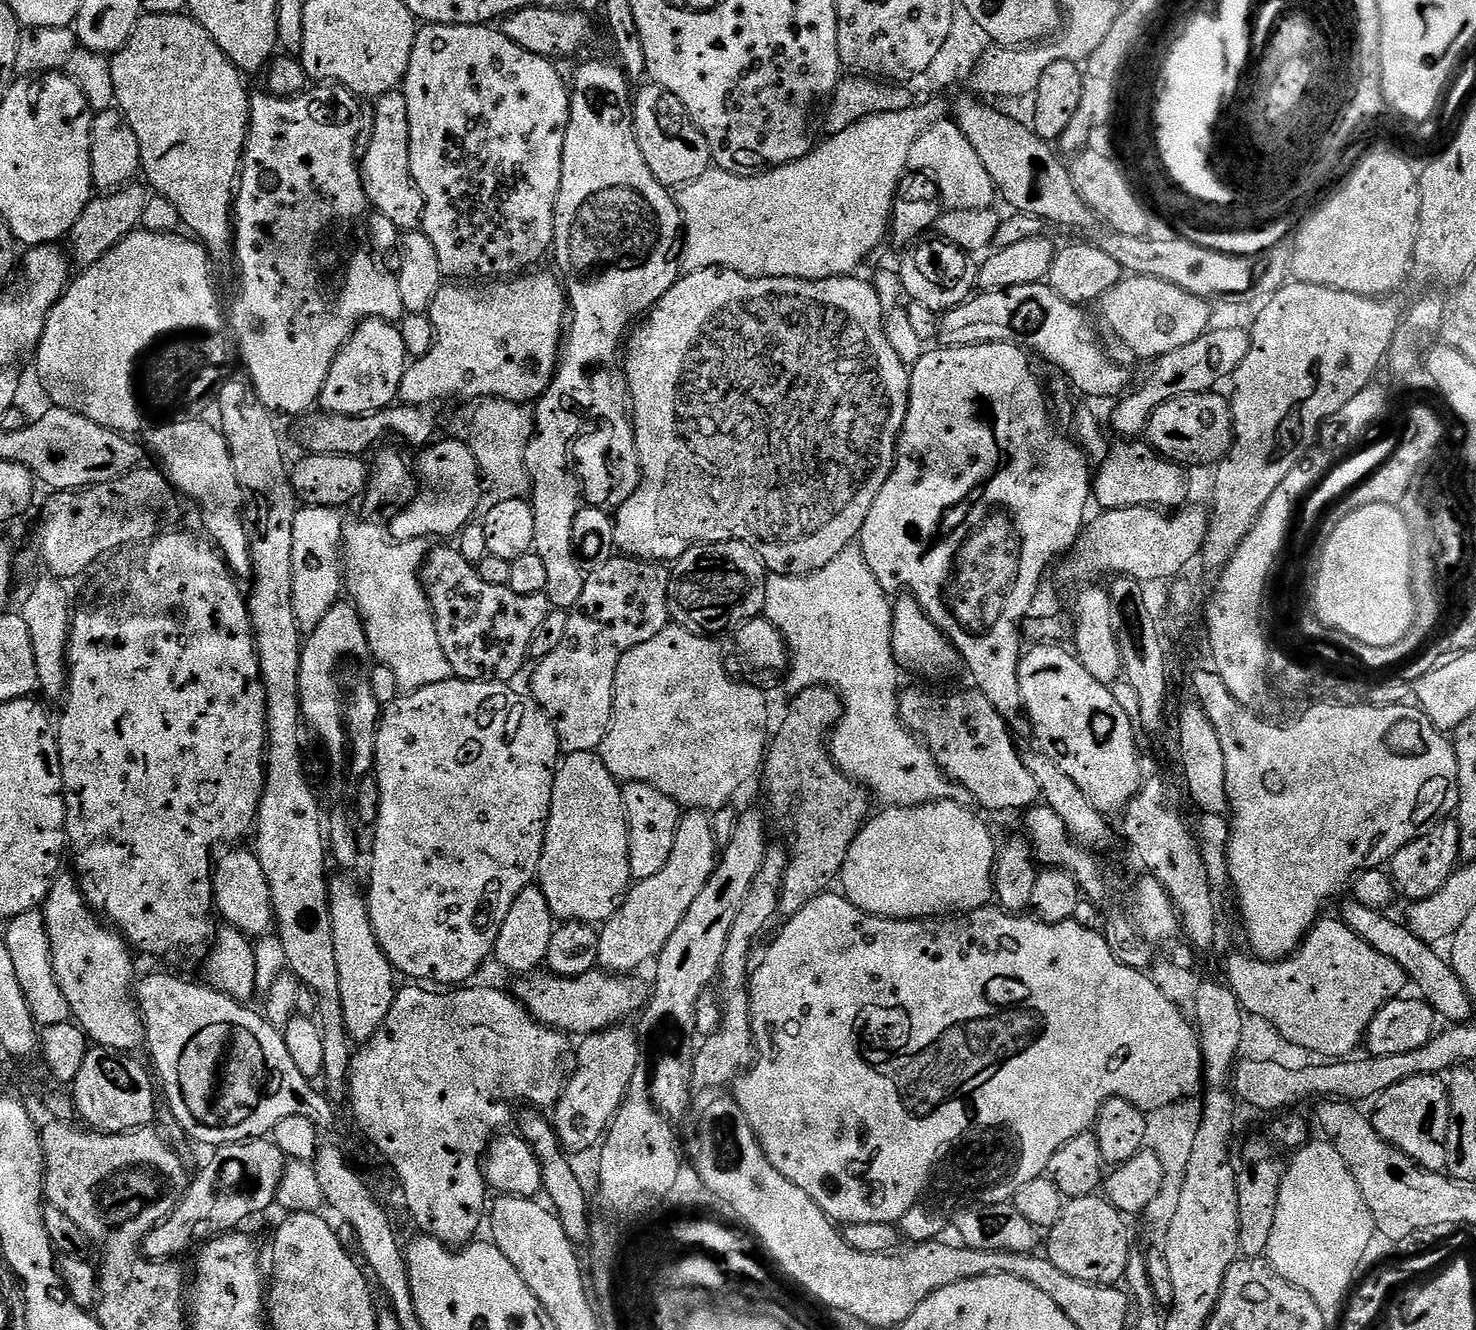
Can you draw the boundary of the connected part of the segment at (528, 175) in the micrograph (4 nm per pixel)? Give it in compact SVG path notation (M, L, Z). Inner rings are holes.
M424 24L416 33L410 66L404 76L402 91L410 118L410 170L424 199L422 231L438 250L440 271L445 277L460 282L488 282L493 278L512 278L531 269L544 255L549 255L556 235L556 199L562 182L562 150L566 142L566 126L570 118L572 98L569 85L560 77L553 61L547 56L522 50L499 27L488 24Z

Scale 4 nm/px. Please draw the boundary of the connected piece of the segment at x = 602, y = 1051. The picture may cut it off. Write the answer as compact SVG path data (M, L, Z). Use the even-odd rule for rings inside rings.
M613 1026L603 1032L593 1032L585 1035L581 1039L584 1041L578 1044L580 1069L573 1076L571 1073L565 1083L565 1092L554 1109L556 1133L560 1143L571 1153L595 1149L603 1141L612 1117L628 1095L628 1087L642 1055L642 1040L624 1027L628 1026Z

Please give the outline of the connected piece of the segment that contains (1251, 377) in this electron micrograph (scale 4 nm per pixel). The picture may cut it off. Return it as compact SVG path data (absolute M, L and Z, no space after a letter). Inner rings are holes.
M1299 282L1285 283L1284 287L1279 288L1275 294L1267 297L1263 301L1264 309L1256 316L1256 321L1250 324L1250 335L1248 338L1248 353L1246 358L1242 358L1242 362L1237 366L1236 371L1230 377L1232 383L1232 396L1230 395L1230 411L1232 414L1232 431L1231 440L1227 445L1228 453L1220 460L1220 465L1216 468L1216 477L1212 480L1212 508L1208 512L1208 529L1204 538L1204 546L1200 549L1199 559L1204 560L1204 564L1213 570L1219 570L1225 564L1230 562L1230 558L1234 554L1234 550L1238 548L1242 542L1242 538L1246 536L1249 529L1252 528L1253 521L1256 520L1258 514L1264 509L1266 498L1270 498L1270 494L1274 494L1274 490L1278 488L1278 482L1282 482L1282 478L1286 478L1286 474L1291 470L1294 463L1294 455L1292 451L1300 444L1304 432L1311 433L1313 429L1324 423L1338 410L1342 410L1342 406L1346 406L1346 402L1350 402L1350 398L1354 398L1364 388L1369 387L1372 375L1376 372L1376 367L1380 363L1385 363L1386 357L1389 355L1393 340L1396 339L1398 325L1396 325L1396 312L1388 305L1389 301L1384 298L1375 296L1359 296L1357 292L1343 292L1342 290L1334 290L1326 286L1314 286L1313 284L1301 284Z

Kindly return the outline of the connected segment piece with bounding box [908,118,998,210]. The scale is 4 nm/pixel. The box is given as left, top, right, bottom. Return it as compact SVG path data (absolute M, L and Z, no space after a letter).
M942 118L914 142L914 150L910 150L909 169L924 173L935 182L939 199L949 209L978 210L993 207L992 199L997 199L998 193L990 174L986 174L986 166L982 166L982 158L966 142L966 134L951 119Z

